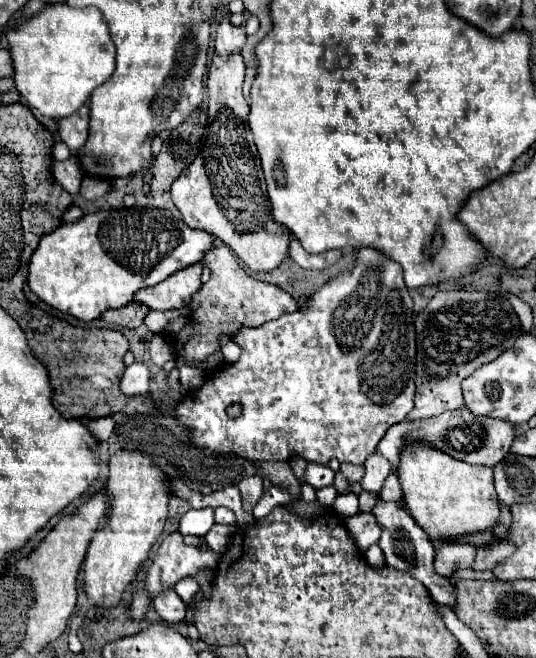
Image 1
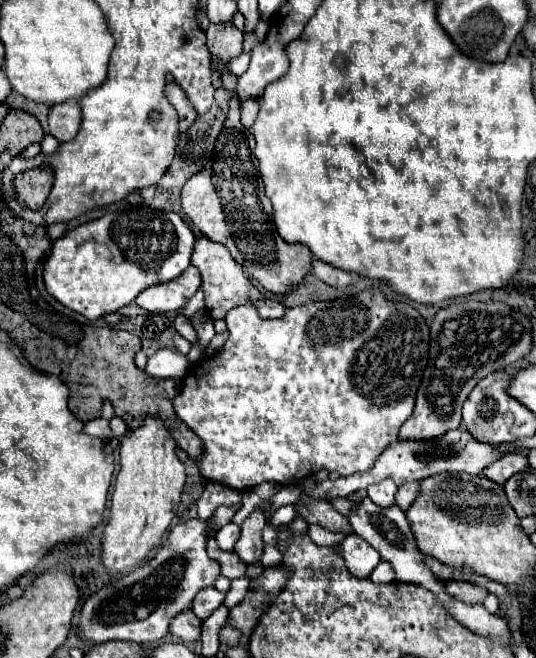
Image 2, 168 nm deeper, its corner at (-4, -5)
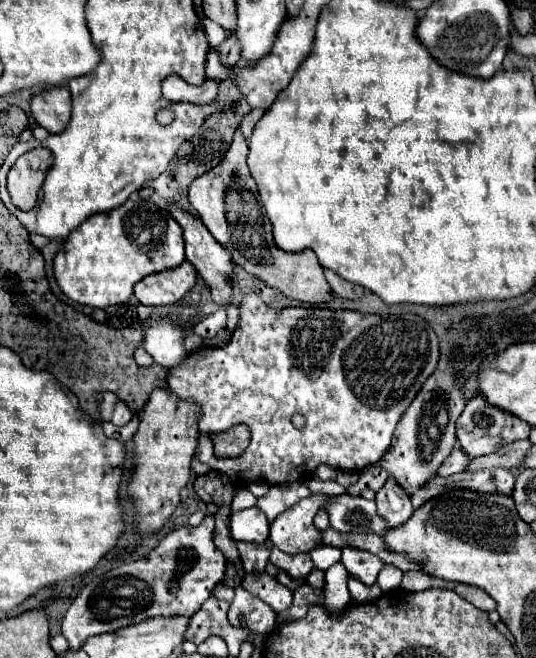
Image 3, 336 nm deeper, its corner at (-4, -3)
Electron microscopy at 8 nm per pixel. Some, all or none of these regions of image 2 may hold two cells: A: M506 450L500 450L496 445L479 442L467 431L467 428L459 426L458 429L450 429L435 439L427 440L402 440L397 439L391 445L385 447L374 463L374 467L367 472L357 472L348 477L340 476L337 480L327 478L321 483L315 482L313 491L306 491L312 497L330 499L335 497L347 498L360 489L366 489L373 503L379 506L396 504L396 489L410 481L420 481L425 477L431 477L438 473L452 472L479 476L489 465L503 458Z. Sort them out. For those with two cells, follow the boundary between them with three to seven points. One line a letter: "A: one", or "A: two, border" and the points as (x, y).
A: two, border (397, 487), (389, 478), (383, 478), (366, 489)

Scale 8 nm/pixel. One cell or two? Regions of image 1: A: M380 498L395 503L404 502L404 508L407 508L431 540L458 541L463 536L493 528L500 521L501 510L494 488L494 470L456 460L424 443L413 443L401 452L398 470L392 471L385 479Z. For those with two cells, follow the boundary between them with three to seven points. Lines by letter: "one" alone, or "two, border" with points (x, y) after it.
A: two, border (396, 471), (395, 473), (402, 489), (402, 500)

